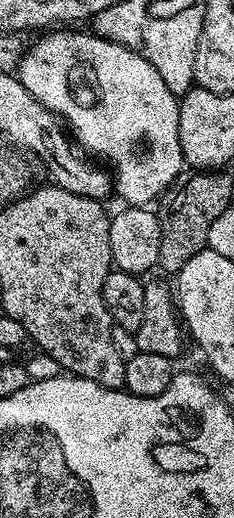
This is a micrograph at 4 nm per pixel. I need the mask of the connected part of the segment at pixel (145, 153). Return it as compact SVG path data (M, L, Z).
M56 28L45 38L31 43L18 67L18 77L26 92L36 97L48 110L62 119L70 131L75 145L85 155L105 158L116 169L114 190L130 206L148 206L167 190L168 185L185 169L182 144L178 140L177 95L166 88L166 80L158 76L158 68L141 56L117 42L98 37L95 32L79 34L76 28Z

